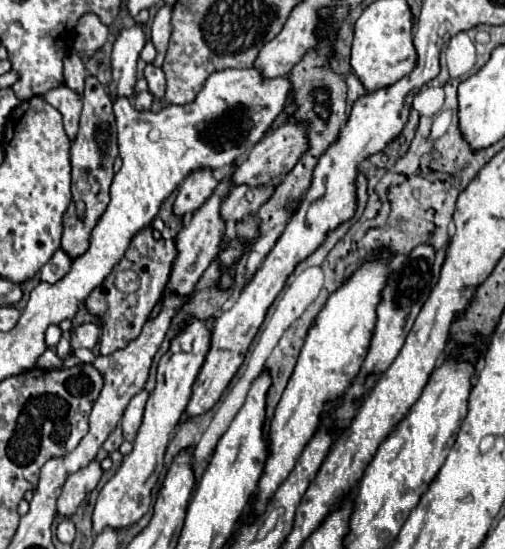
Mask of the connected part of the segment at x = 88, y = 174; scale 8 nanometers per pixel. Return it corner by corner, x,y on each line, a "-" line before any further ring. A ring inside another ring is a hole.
85,79
85,91
83,91
83,111
81,111
81,123
77,139
71,145
71,193
73,201
63,217
63,239
61,249
71,257
79,257
87,251
91,229
95,227
95,221
99,221
99,213
107,209
109,201
109,185
113,181
113,161
119,155
117,151
117,129
115,129
115,115
113,115
113,103
107,95
105,87
95,79

